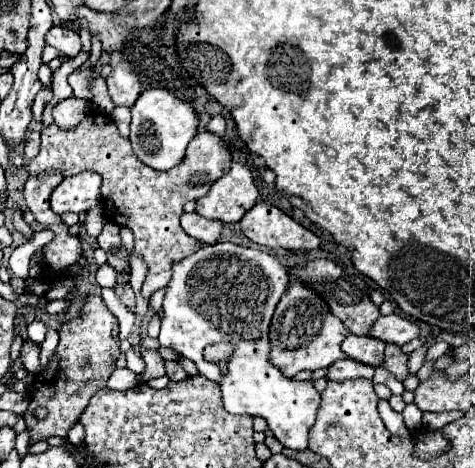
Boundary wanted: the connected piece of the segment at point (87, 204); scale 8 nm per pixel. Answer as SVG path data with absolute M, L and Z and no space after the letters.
M81 172L65 178L57 190L51 194L51 210L55 214L63 212L87 212L101 202L99 194L101 178L95 172Z

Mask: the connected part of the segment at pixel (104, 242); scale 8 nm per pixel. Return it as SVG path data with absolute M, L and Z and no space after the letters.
M107 222L101 230L101 234L97 236L97 244L101 250L105 252L115 252L121 248L121 236L119 236L119 226Z

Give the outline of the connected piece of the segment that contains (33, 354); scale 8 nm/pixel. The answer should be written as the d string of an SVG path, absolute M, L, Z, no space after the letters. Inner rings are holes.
M23 340L23 346L21 346L21 360L23 360L23 366L27 372L35 374L41 370L41 362L39 362L39 354L41 354L41 346L39 344L33 344L31 340Z

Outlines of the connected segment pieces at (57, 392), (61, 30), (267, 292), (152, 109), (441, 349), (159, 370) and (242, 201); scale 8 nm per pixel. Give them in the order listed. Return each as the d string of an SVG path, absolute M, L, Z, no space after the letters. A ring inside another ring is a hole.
M87 296L79 318L67 320L61 324L59 332L59 346L53 352L49 366L45 368L51 382L33 384L29 392L29 406L23 414L27 422L29 432L29 444L35 444L39 440L47 440L51 436L67 438L69 428L79 420L83 410L87 408L87 402L91 396L107 386L107 380L111 372L115 370L115 360L119 358L119 328L117 318L107 310L105 302L100 296ZM37 406L45 406L49 410L45 420L37 420L33 416L33 410Z
M61 24L53 26L53 28L47 32L45 42L47 42L49 46L57 48L61 54L65 54L65 56L69 56L69 58L73 58L73 56L77 56L77 54L81 52L81 40L79 40L77 30L67 28L67 26L61 26Z
M231 242L203 246L173 266L173 278L163 300L165 316L161 320L159 344L195 362L201 376L217 382L227 412L261 416L285 448L305 450L309 446L309 430L315 424L319 392L311 382L283 378L269 362L269 324L287 288L287 274L285 264L261 250ZM213 342L231 342L235 346L225 374L217 364L203 358L205 346Z
M163 88L145 90L131 108L131 116L133 120L129 140L133 144L133 152L145 166L151 166L159 172L175 168L185 158L185 150L199 126L199 116L195 114L193 106L177 100L169 90Z
M437 342L437 344L433 344L433 346L427 350L427 354L425 354L425 362L435 362L437 358L441 358L441 356L447 352L447 348L449 348L447 342Z
M141 344L141 356L147 362L145 372L141 374L143 380L151 380L151 378L159 378L165 374L165 360L161 358L161 354L157 350L149 350Z
M233 164L229 174L219 178L211 192L197 200L195 212L223 224L239 222L247 210L257 204L257 186L243 164Z

